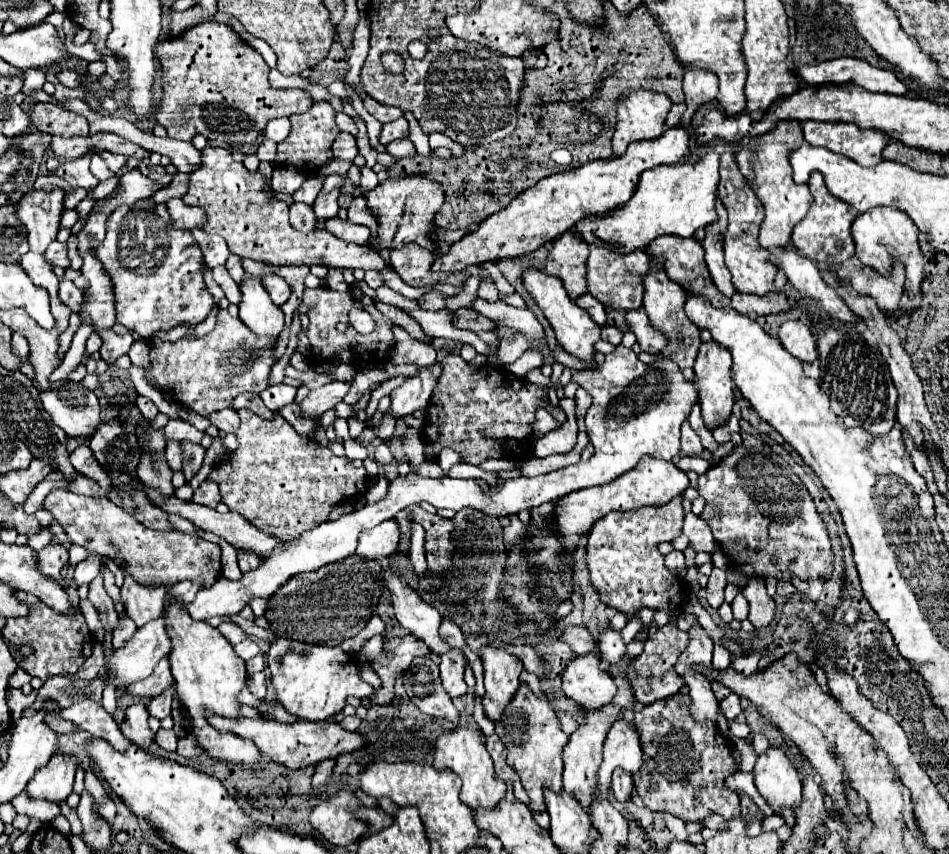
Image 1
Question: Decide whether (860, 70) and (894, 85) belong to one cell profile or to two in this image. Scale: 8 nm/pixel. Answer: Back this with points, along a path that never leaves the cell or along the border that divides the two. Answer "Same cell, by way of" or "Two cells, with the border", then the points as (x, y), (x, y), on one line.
Same cell, by way of (885, 81)

